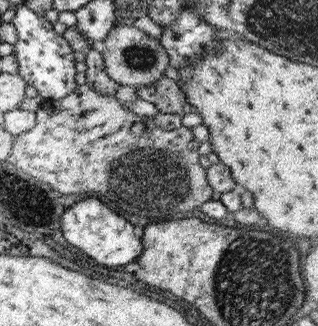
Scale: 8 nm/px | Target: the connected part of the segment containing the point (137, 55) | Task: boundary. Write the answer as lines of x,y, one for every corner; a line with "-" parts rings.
119,22
108,31
99,47
106,75
123,86
150,85
166,74
169,57
158,40
146,36
128,22

